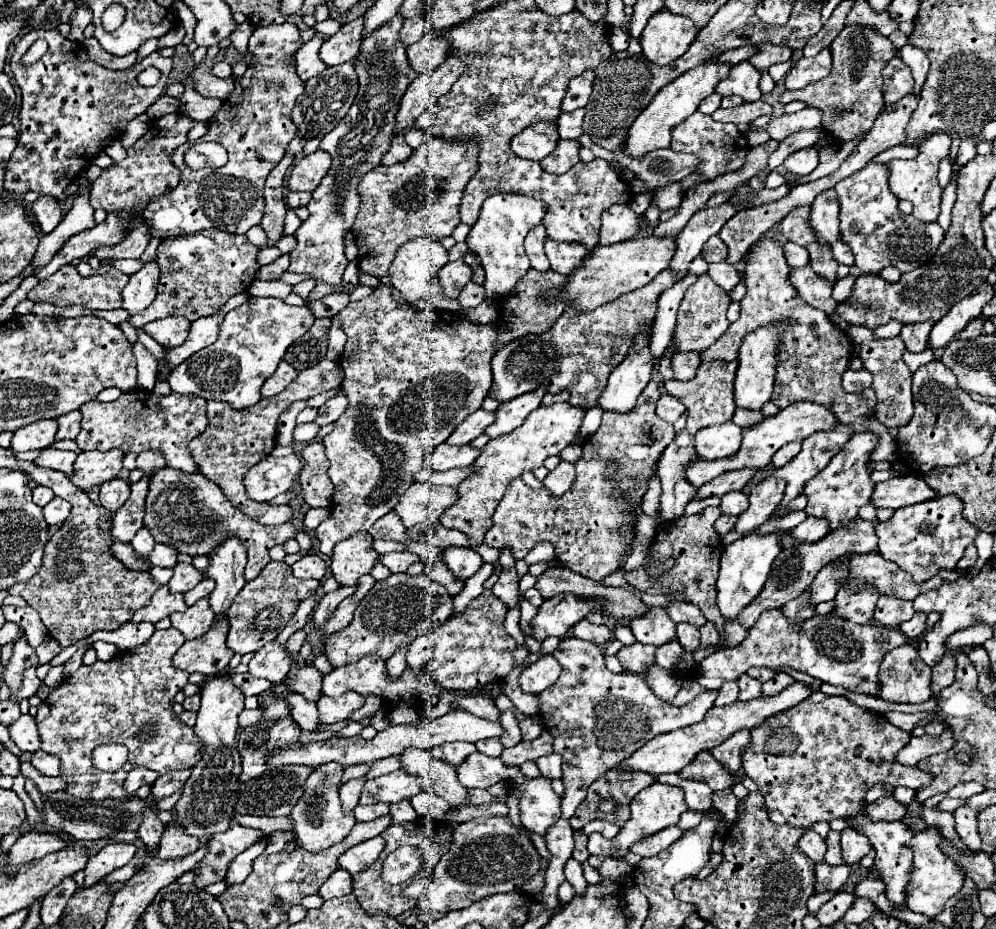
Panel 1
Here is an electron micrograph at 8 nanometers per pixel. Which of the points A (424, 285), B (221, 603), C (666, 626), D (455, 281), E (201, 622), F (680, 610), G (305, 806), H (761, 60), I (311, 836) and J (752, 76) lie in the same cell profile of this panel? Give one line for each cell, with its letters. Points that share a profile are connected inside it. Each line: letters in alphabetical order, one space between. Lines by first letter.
A
B
C
D
E
F
G I
H
J

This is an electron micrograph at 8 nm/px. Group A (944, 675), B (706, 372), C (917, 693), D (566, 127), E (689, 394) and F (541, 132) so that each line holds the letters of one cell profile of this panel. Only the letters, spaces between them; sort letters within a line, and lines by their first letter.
A
B E
C
D
F

